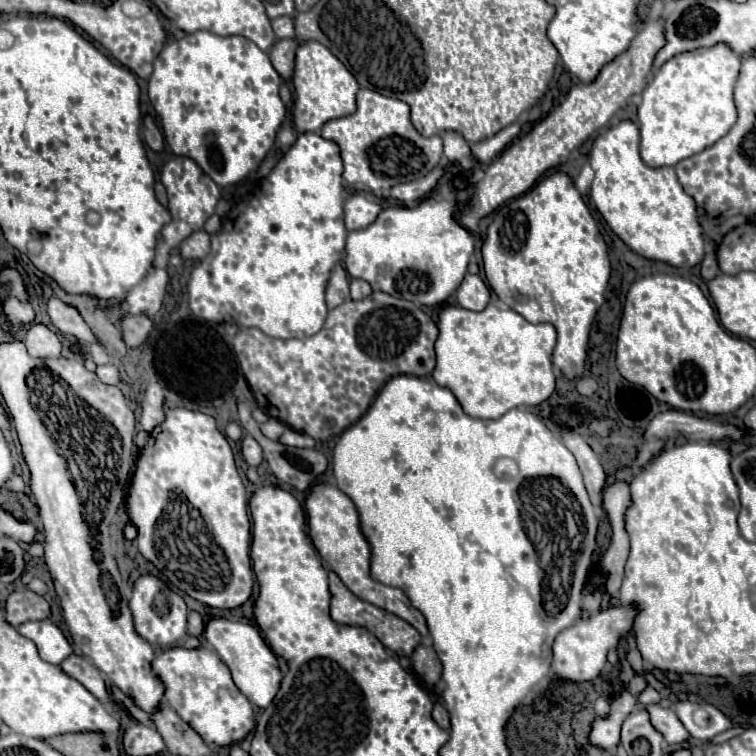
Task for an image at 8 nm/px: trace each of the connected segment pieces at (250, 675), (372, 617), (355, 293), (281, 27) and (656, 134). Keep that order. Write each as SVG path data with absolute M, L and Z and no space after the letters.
M210 618L204 626L204 640L214 646L214 650L220 654L222 662L230 668L232 680L238 686L238 690L254 702L258 708L266 708L272 698L278 692L278 684L282 680L282 674L278 670L278 660L266 640L262 638L260 630L248 622L236 622L226 618Z
M330 572L330 592L332 592L330 616L334 622L350 624L350 626L366 626L388 650L392 650L398 656L410 656L414 652L414 648L420 644L420 634L412 624L408 624L406 620L402 620L396 614L390 614L378 606L372 606L370 602L356 598L334 572Z
M350 278L350 298L352 300L362 300L362 298L368 298L370 294L372 294L372 288L368 286L368 282Z
M280 16L272 20L272 30L278 40L282 38L292 38L294 36L294 20L292 16Z
M722 42L704 50L688 50L670 58L654 72L638 106L640 156L648 166L674 166L720 140L736 122L734 84L740 74L740 56Z

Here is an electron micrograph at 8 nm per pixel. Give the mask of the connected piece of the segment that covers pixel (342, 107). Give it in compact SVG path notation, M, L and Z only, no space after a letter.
M306 42L296 50L296 66L292 74L292 86L296 92L294 124L298 132L318 132L328 120L348 116L356 110L358 82L346 70L346 66L320 42Z

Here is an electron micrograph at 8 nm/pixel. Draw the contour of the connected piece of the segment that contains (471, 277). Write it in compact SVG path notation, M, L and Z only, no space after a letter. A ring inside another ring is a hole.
M466 274L460 288L456 290L458 304L466 310L484 310L490 302L490 290L486 288L484 280L476 274Z

